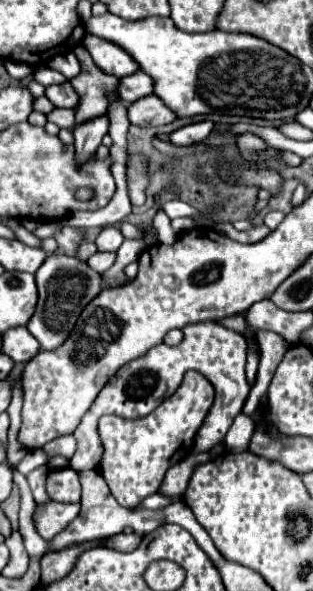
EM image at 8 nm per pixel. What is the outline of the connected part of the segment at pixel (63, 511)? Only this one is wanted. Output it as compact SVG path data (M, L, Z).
M50 501L46 505L36 507L34 521L42 539L52 541L56 533L60 533L80 511L80 503L58 503Z

